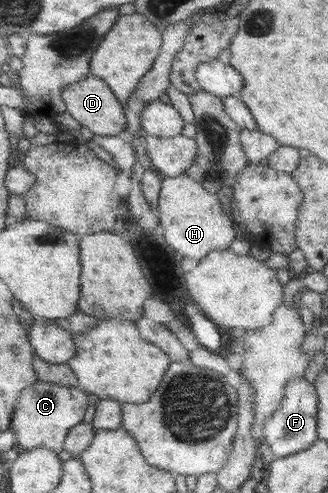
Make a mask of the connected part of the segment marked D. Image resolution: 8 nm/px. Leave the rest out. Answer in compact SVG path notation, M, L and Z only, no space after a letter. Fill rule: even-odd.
M88 75L79 82L68 84L62 89L61 97L65 102L65 110L68 110L74 120L78 120L94 135L121 136L127 128L127 118L123 106L118 102L110 87L96 76Z

